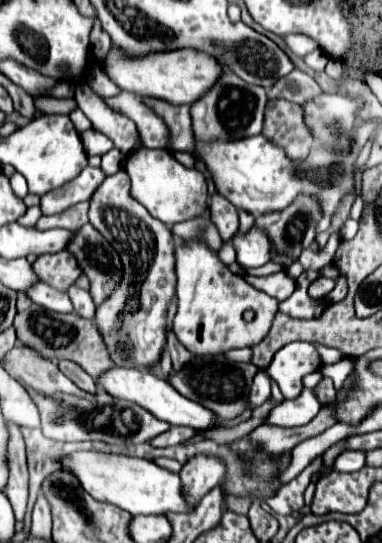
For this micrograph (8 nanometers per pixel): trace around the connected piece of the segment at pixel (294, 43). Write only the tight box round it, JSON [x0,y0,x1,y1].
[285,34,319,56]

